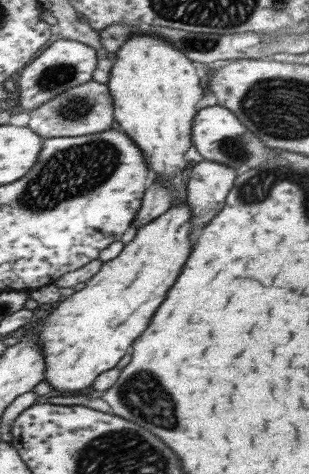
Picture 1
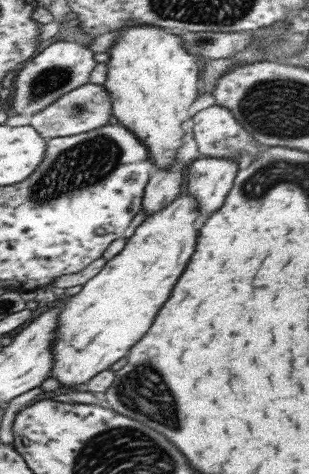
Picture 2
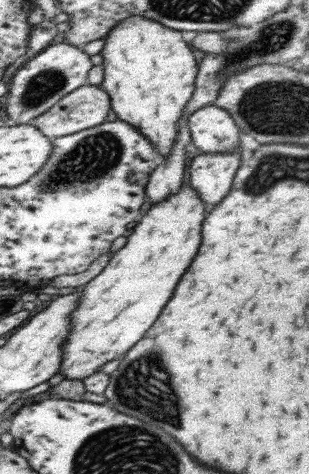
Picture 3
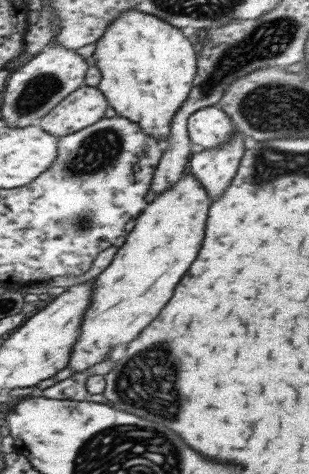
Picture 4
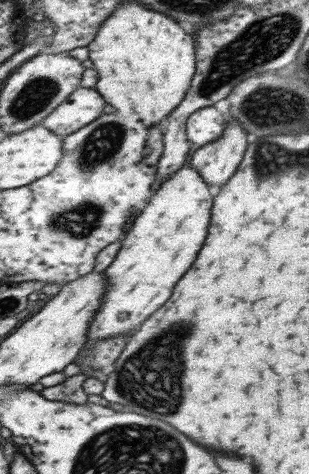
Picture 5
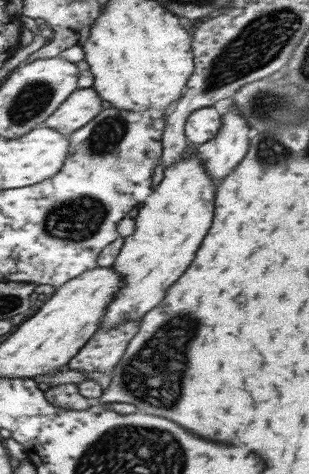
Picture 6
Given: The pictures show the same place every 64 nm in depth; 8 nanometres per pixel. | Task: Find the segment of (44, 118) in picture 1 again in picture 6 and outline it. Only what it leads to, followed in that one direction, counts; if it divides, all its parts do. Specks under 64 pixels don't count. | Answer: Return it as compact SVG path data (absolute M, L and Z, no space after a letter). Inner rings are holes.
M79 88L75 90L59 108L43 122L45 128L53 128L65 136L89 124L103 108L101 96L93 88Z

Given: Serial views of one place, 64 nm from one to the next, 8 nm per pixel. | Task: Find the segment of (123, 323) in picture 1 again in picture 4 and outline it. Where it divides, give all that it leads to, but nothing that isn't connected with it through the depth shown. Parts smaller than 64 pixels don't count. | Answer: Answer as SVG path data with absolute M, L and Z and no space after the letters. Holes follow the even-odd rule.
M183 174L137 216L133 230L125 236L111 264L93 280L91 306L83 316L83 324L79 326L81 334L67 364L73 374L103 362L115 346L129 344L149 322L153 322L199 252L211 202L211 196L207 196L199 180L191 174Z

